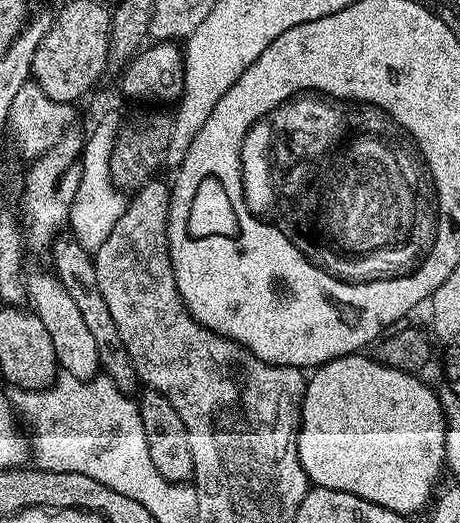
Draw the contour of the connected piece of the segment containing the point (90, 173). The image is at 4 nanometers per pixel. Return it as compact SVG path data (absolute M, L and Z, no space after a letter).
M109 117L95 123L91 134L84 141L83 152L80 155L79 188L75 192L74 202L71 204L71 216L68 217L68 226L71 237L78 240L82 248L94 254L102 246L103 241L110 236L111 229L125 212L128 203L127 195L117 186L113 185L110 162L114 148L118 126Z

